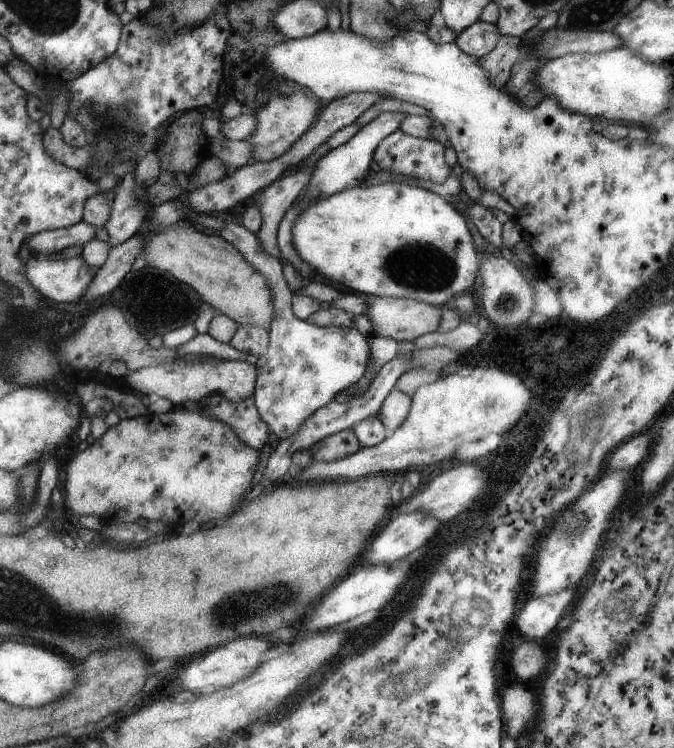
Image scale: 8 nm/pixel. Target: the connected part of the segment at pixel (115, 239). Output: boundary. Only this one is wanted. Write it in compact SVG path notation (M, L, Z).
M134 172L118 181L111 192L112 208L105 224L110 246L115 247L133 239L147 216L147 206L136 196Z

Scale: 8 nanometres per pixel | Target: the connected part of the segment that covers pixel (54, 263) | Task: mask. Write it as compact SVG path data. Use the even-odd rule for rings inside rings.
M81 256L60 260L32 257L25 263L25 270L30 284L52 303L77 302L96 276Z

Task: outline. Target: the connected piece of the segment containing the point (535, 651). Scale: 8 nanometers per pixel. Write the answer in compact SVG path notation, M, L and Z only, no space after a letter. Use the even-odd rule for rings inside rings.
M534 640L520 644L514 650L512 660L510 660L510 668L512 668L514 676L522 682L538 678L544 666L546 666L546 652Z

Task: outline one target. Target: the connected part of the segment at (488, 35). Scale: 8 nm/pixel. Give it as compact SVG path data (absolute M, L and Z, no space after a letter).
M480 20L466 27L454 42L460 47L460 50L480 60L497 45L499 36L498 27L494 23Z

